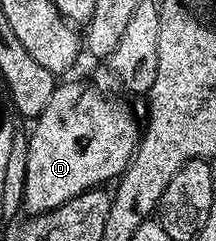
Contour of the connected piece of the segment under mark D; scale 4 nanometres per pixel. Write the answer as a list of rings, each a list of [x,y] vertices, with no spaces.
[[[69,81],[66,85],[58,84],[54,88],[51,99],[47,103],[47,107],[43,107],[43,111],[32,122],[33,130],[29,133],[29,150],[25,153],[25,186],[21,189],[21,201],[25,204],[26,214],[36,215],[38,213],[46,213],[55,207],[59,207],[63,203],[67,203],[71,199],[75,199],[80,193],[86,193],[88,189],[96,189],[104,186],[104,181],[112,182],[114,179],[120,178],[129,166],[129,160],[133,158],[133,152],[137,149],[139,140],[139,121],[129,114],[129,109],[125,105],[120,105],[117,101],[112,101],[109,97],[104,97],[97,89],[92,89],[89,85],[84,85],[81,81]]]

